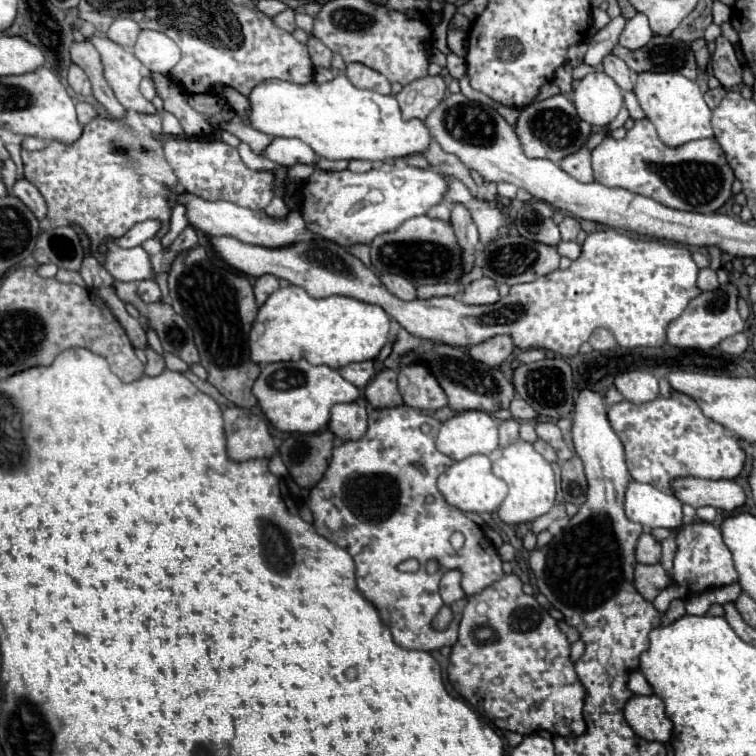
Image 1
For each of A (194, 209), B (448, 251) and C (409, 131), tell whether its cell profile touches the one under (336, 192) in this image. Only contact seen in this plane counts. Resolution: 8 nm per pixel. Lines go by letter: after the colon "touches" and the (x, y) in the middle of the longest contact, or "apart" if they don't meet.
A: touches (303, 219)
B: touches (398, 226)
C: touches (385, 161)

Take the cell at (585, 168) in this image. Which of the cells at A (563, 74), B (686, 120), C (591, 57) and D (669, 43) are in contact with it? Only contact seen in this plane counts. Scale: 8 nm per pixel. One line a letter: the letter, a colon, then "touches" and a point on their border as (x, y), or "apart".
A: apart
B: apart
C: apart
D: apart

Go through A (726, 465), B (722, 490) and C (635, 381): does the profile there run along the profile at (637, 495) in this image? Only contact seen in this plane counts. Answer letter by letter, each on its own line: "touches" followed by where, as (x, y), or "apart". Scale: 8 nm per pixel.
A: touches (655, 487)
B: touches (678, 499)
C: apart

